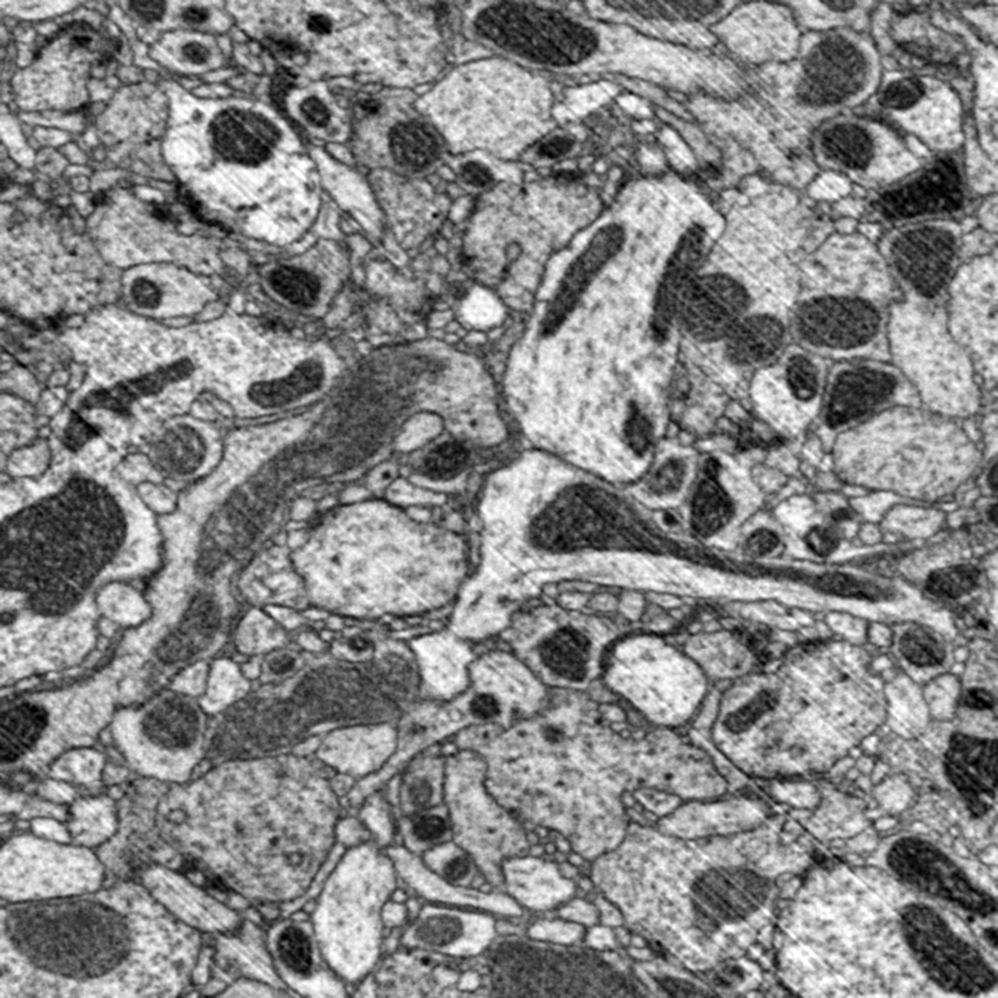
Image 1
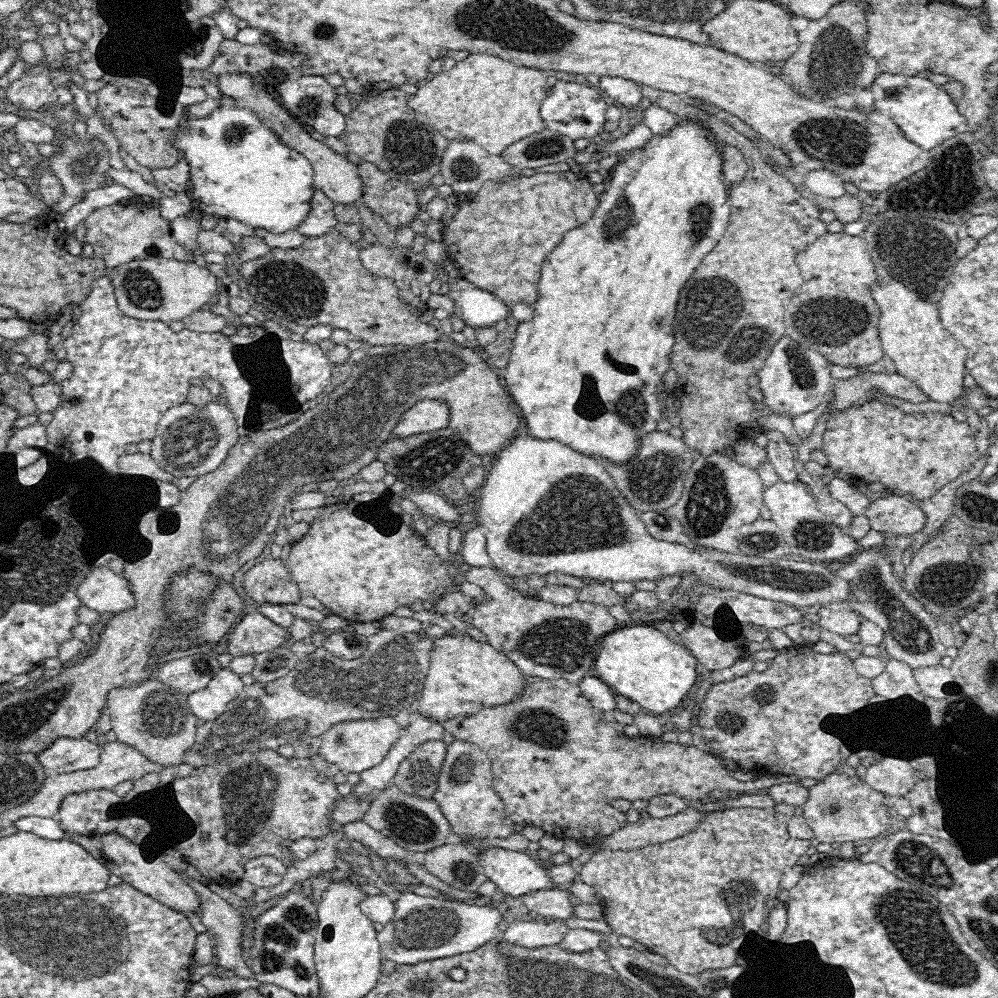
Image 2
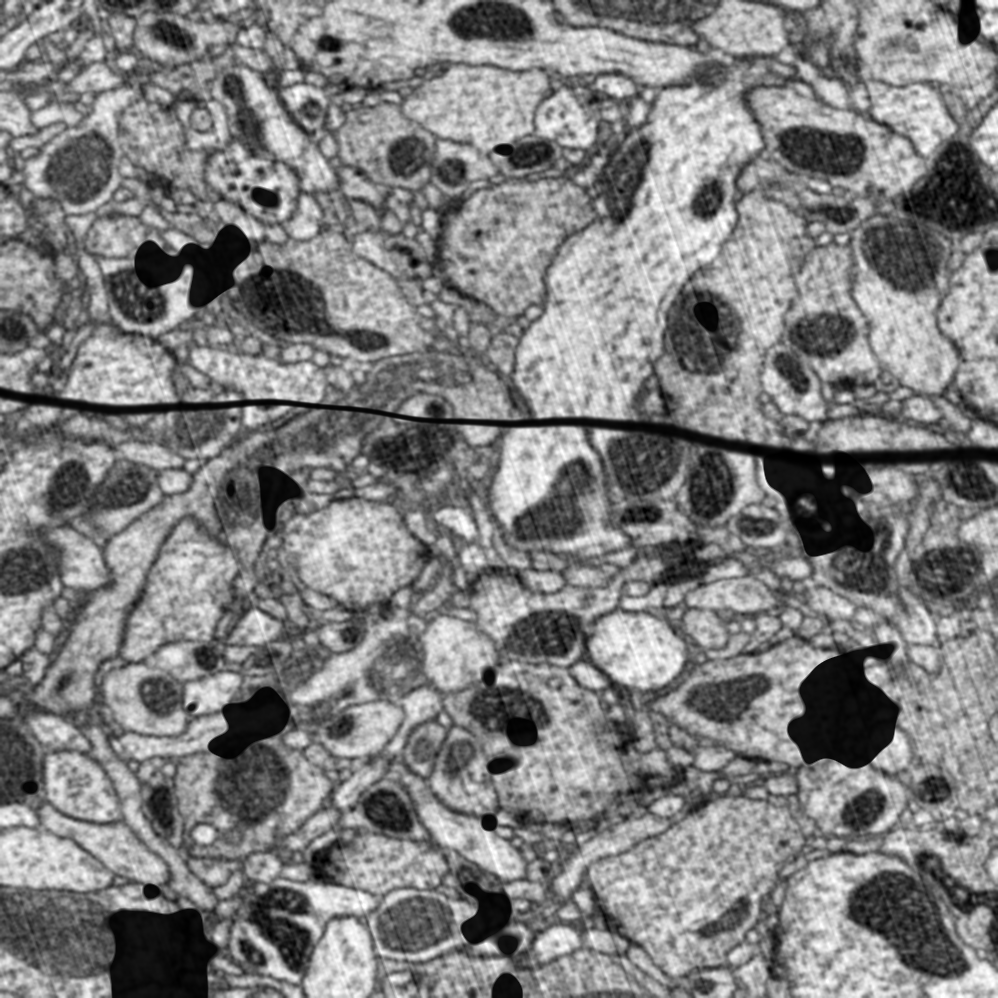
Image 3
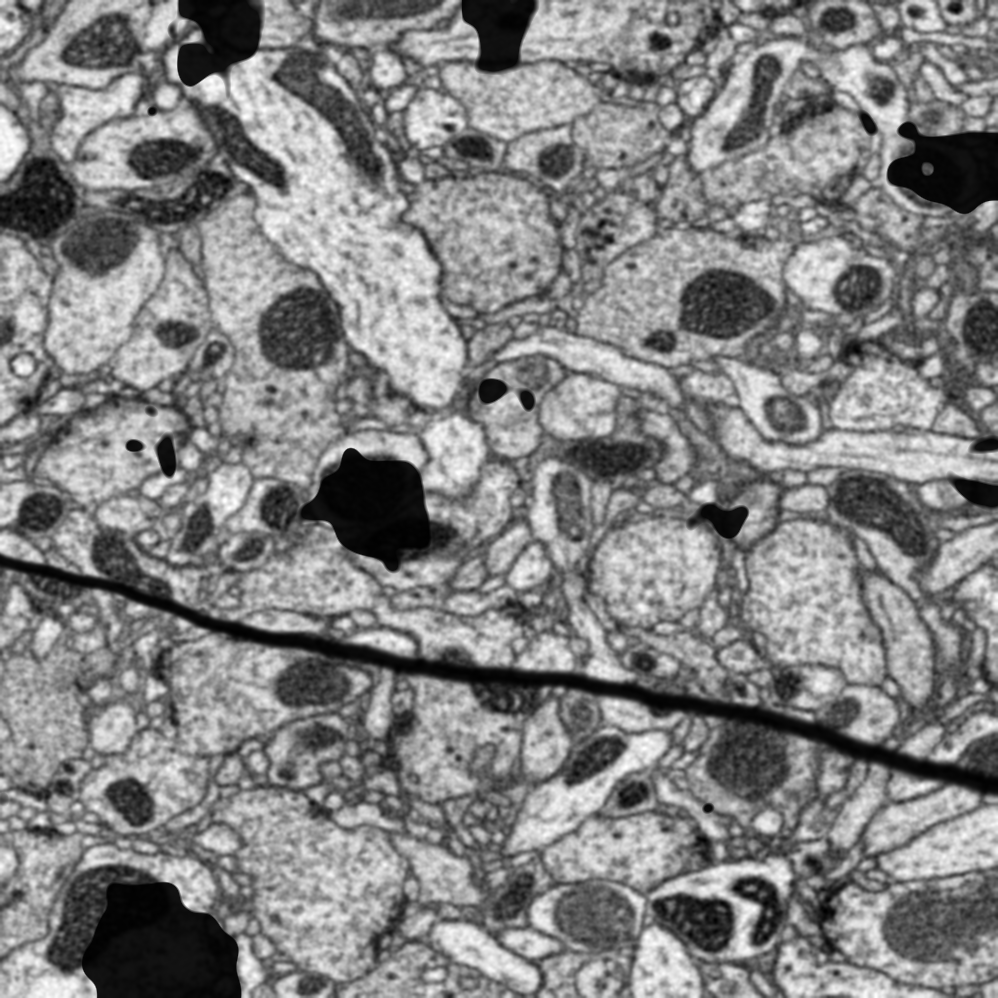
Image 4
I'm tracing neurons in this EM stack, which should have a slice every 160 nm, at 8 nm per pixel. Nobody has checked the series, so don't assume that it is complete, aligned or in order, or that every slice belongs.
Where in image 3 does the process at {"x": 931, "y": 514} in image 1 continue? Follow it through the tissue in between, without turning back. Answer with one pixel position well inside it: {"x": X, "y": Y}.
{"x": 885, "y": 487}

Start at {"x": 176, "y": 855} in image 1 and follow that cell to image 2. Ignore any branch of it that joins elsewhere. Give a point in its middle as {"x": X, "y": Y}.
{"x": 138, "y": 825}

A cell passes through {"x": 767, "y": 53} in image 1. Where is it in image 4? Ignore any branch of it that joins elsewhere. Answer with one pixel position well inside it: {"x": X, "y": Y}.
{"x": 268, "y": 22}

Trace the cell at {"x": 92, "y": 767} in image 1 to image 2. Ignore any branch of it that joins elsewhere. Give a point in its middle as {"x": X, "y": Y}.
{"x": 66, "y": 756}

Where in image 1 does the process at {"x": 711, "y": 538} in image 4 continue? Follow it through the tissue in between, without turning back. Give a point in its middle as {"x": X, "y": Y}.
{"x": 367, "y": 560}

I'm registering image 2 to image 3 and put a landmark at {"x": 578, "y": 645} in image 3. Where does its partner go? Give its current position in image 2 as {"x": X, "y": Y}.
{"x": 578, "y": 651}

